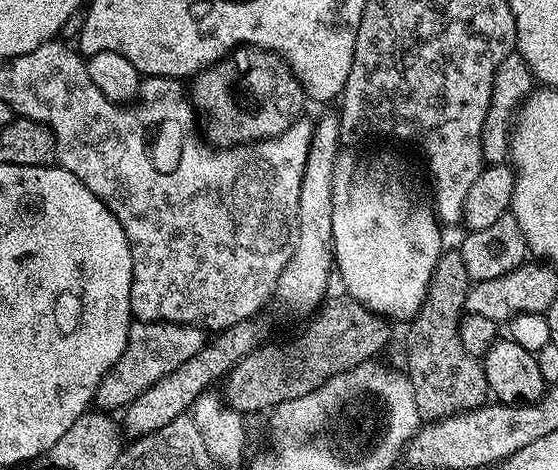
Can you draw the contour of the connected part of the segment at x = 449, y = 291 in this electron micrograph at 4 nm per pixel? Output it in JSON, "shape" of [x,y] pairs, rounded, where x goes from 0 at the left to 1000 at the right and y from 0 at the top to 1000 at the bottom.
{"shape":[[[823,530],[790,538],[785,562],[771,587],[763,630],[753,660],[731,694],[731,781],[746,847],[746,877],[754,891],[780,894],[823,881],[826,872],[849,872],[876,853],[878,832],[862,764],[842,757],[828,740],[821,687],[833,666],[832,649],[842,594],[835,562],[828,562]]]}

